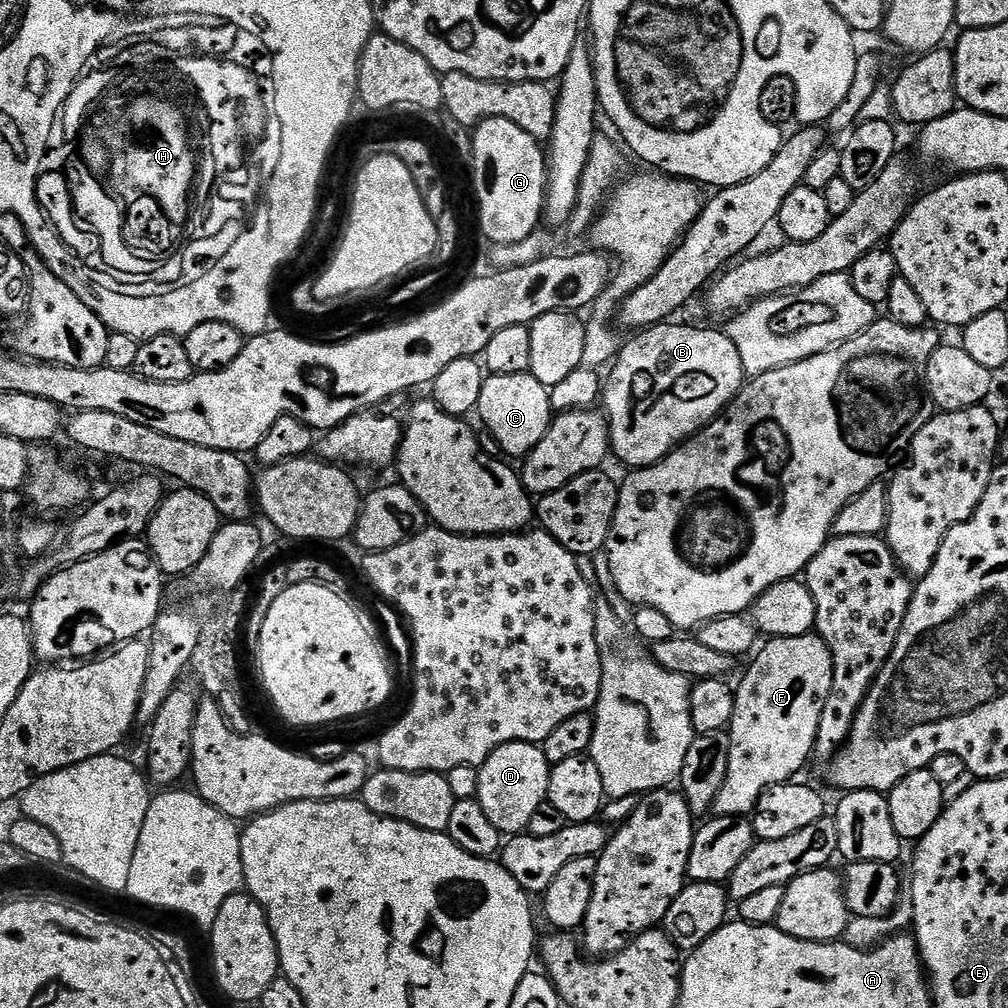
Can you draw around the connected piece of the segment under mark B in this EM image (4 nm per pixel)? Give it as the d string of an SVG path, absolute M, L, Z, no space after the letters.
M665 322L653 324L651 328L641 331L632 341L625 343L620 349L618 359L611 365L612 373L606 376L606 383L602 388L602 408L606 413L608 421L608 434L610 437L610 448L624 464L629 464L629 469L648 468L651 464L656 464L663 460L669 452L673 451L681 442L693 437L706 424L712 423L725 408L731 404L736 393L744 387L746 383L746 373L742 366L742 358L738 358L738 346L728 336L727 331L715 332L712 328L691 328L688 324L676 324L677 322Z

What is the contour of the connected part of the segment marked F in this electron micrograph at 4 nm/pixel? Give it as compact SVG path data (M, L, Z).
M809 634L806 636L777 636L767 641L768 645L764 649L761 647L759 651L751 657L752 665L744 672L744 677L740 680L740 685L735 685L736 701L734 702L734 714L732 722L727 729L728 741L730 742L730 762L726 770L726 782L722 786L722 790L716 796L716 800L712 804L712 812L716 816L742 816L747 817L756 811L756 803L760 800L760 795L768 788L773 788L775 784L786 784L793 779L795 772L800 772L807 762L808 756L813 755L816 746L816 735L818 734L818 722L822 718L822 706L826 706L826 698L830 694L830 686L832 685L832 655L826 646L826 642L818 635Z

